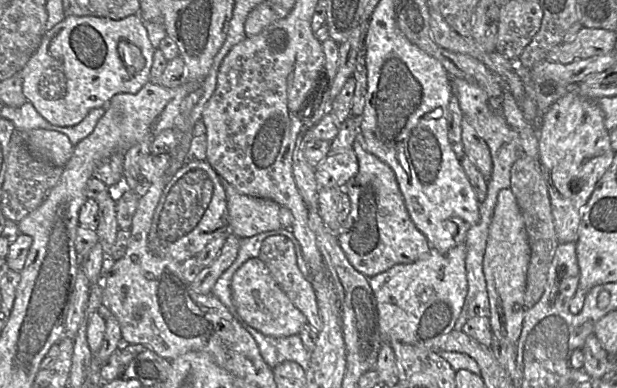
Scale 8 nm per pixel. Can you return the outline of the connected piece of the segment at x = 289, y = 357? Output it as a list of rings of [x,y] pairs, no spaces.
[[[244,321],[239,322],[253,336],[262,358],[272,369],[284,361],[294,361],[306,369],[310,360],[310,352],[304,346],[299,335],[266,336],[248,326]]]

